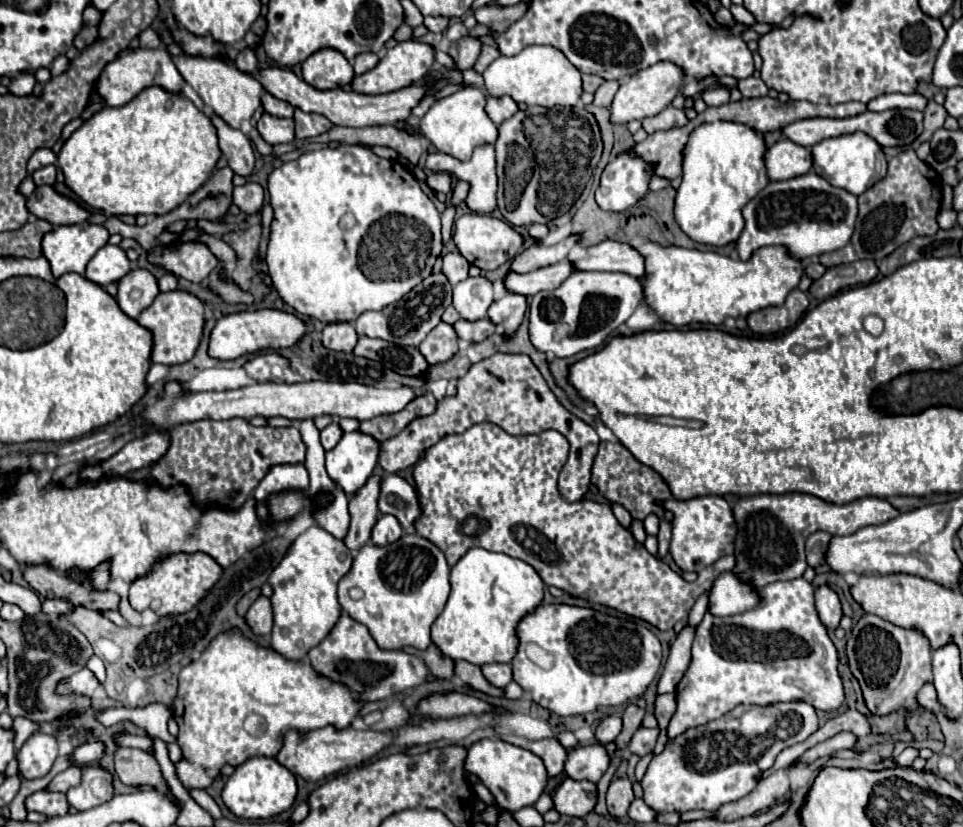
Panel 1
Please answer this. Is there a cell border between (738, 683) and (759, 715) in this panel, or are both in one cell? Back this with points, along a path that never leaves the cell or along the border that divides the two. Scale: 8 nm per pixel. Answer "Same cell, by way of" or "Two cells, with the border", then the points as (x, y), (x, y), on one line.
Two cells, with the border (701, 726), (721, 718), (721, 716), (730, 712), (739, 704), (770, 706), (776, 703), (803, 701), (811, 704), (813, 708)

